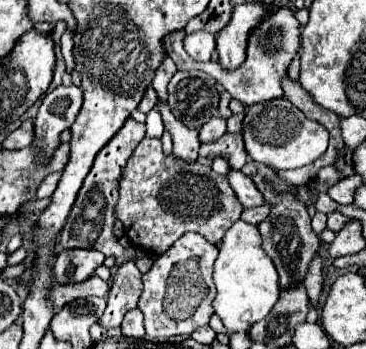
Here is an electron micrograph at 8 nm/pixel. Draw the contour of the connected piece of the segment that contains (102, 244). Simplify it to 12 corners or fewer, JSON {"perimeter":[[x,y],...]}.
{"perimeter":[[129,118],[97,152],[59,240],[133,258],[113,234],[121,172],[145,124]]}

